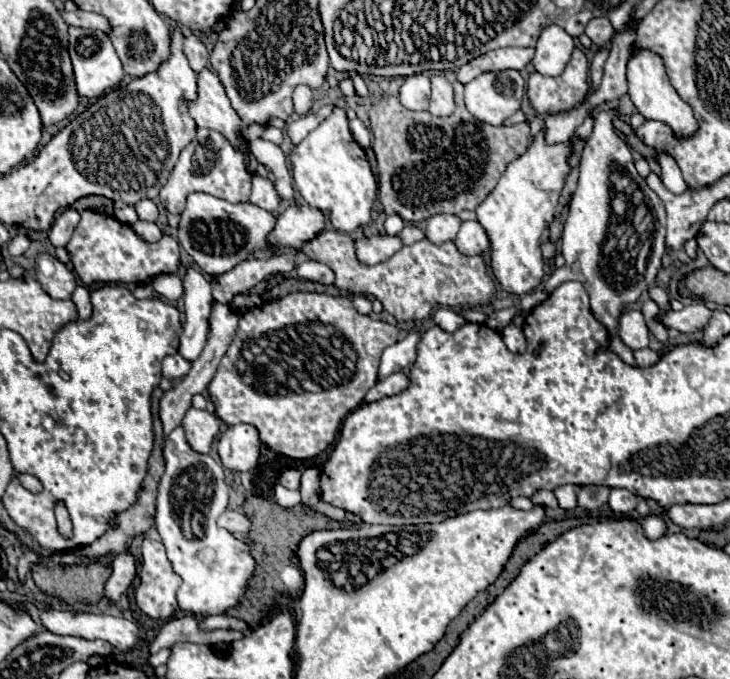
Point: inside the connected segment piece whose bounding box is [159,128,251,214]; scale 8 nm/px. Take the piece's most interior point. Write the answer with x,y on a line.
208,164

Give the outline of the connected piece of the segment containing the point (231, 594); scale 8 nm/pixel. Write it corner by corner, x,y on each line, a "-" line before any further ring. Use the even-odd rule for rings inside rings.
181,426
165,440
163,456
165,474
157,492
155,528
163,538
173,570
177,570
183,580
177,590
179,608
201,618
225,614
243,604
255,570
255,560
247,542
237,540
229,530
217,526
217,518
225,512
229,500
223,468
211,456
197,454
185,442

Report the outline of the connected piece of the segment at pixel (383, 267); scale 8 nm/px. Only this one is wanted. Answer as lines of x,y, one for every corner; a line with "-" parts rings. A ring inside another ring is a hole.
325,230
317,238
305,242
301,252
305,252
311,260
325,262
335,272
335,286
341,292
365,294
381,300
383,308
399,322
423,320
437,304
453,308
487,304
493,300
495,292
493,278
489,276
483,258
463,256
453,242
437,246
429,240
419,240
411,246
403,246
397,256
391,256
377,266
361,266
353,250
353,240
337,230

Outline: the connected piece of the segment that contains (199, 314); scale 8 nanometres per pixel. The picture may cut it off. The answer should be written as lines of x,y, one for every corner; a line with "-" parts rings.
187,270
183,278
185,286
185,326
181,334
179,354
195,362
201,356
201,350
207,342
209,332
209,314
211,314
211,284
197,272

